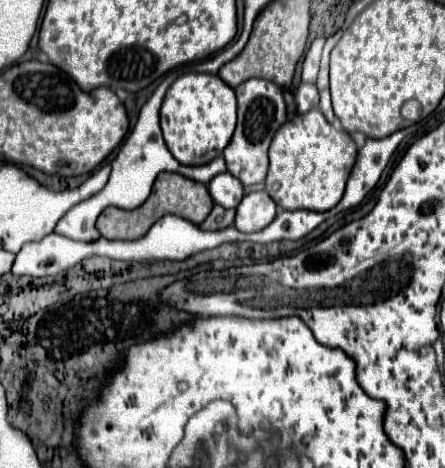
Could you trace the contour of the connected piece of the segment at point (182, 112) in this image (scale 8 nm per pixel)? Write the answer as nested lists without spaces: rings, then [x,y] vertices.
[[[184,73],[166,91],[160,125],[170,153],[182,165],[204,165],[222,155],[236,127],[236,95],[218,75]]]

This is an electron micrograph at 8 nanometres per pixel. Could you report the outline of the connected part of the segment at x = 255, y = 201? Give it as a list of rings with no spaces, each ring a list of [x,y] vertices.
[[[254,191],[242,197],[240,205],[236,207],[236,229],[244,233],[252,233],[264,229],[276,217],[276,203],[266,191]]]

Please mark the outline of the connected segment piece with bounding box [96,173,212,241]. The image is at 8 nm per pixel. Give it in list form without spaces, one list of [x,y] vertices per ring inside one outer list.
[[[160,173],[156,183],[154,183],[154,187],[152,187],[152,193],[150,193],[150,197],[146,199],[144,205],[140,205],[134,211],[124,211],[124,209],[118,209],[118,207],[108,207],[98,217],[96,229],[106,239],[126,239],[126,241],[132,241],[132,239],[140,239],[144,233],[148,233],[148,229],[160,217],[164,217],[168,213],[184,217],[184,219],[188,219],[188,221],[198,225],[198,223],[202,223],[208,217],[210,211],[212,211],[212,197],[208,195],[206,185],[202,185],[202,219],[200,219],[200,183],[196,183],[196,181],[192,181],[192,179],[184,177],[184,175]]]

